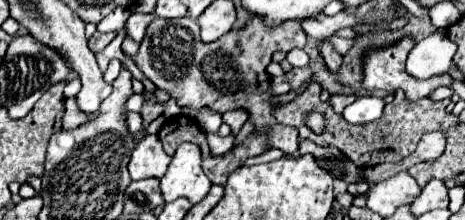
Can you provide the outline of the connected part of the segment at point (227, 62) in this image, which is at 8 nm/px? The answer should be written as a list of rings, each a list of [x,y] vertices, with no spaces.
[[[188,16],[176,18],[176,20],[154,18],[146,30],[146,36],[140,44],[138,54],[134,56],[134,62],[146,74],[146,78],[156,84],[156,88],[174,96],[180,106],[190,106],[196,110],[208,106],[220,114],[226,110],[232,110],[232,108],[250,110],[250,120],[254,122],[256,130],[270,128],[270,146],[280,148],[286,154],[294,154],[298,150],[298,132],[296,132],[296,128],[278,124],[276,118],[272,116],[272,102],[268,96],[270,76],[266,74],[266,66],[270,64],[272,54],[276,50],[290,52],[292,48],[302,48],[304,44],[306,44],[306,34],[298,20],[286,20],[284,24],[278,24],[276,28],[268,28],[268,24],[264,24],[264,20],[260,20],[260,16],[252,16],[244,28],[232,28],[228,34],[224,34],[216,42],[204,44],[200,40],[200,28],[198,28],[196,20],[192,20]]]

